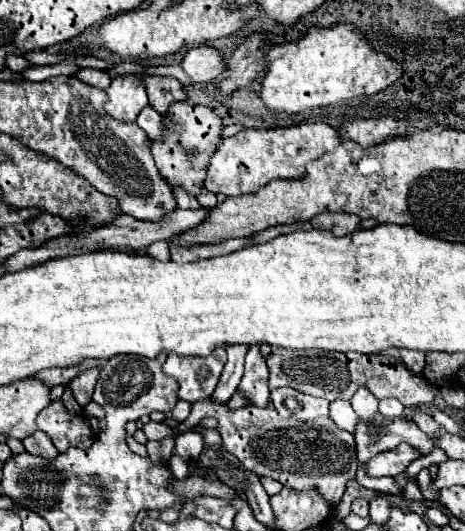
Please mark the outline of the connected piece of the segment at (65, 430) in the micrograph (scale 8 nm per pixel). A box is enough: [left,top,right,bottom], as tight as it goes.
[37,400,95,452]

